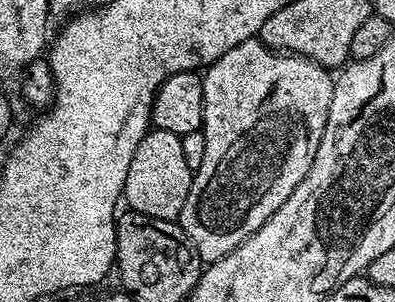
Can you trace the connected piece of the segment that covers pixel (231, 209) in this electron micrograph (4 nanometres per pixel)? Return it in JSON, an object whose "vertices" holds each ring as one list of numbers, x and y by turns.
{"vertices":[[255,37,228,49,228,53,205,68,202,88,204,161,200,161,194,172,188,201,184,201,184,209,176,222,191,239,203,264,209,265,232,253,232,249,256,233,256,229,260,229,260,225,264,225,264,221,268,221,268,217,272,217,272,213,292,197,292,189,304,181,312,169,316,149,320,149,320,137,324,137,334,79,327,68,307,55,276,51]]}

